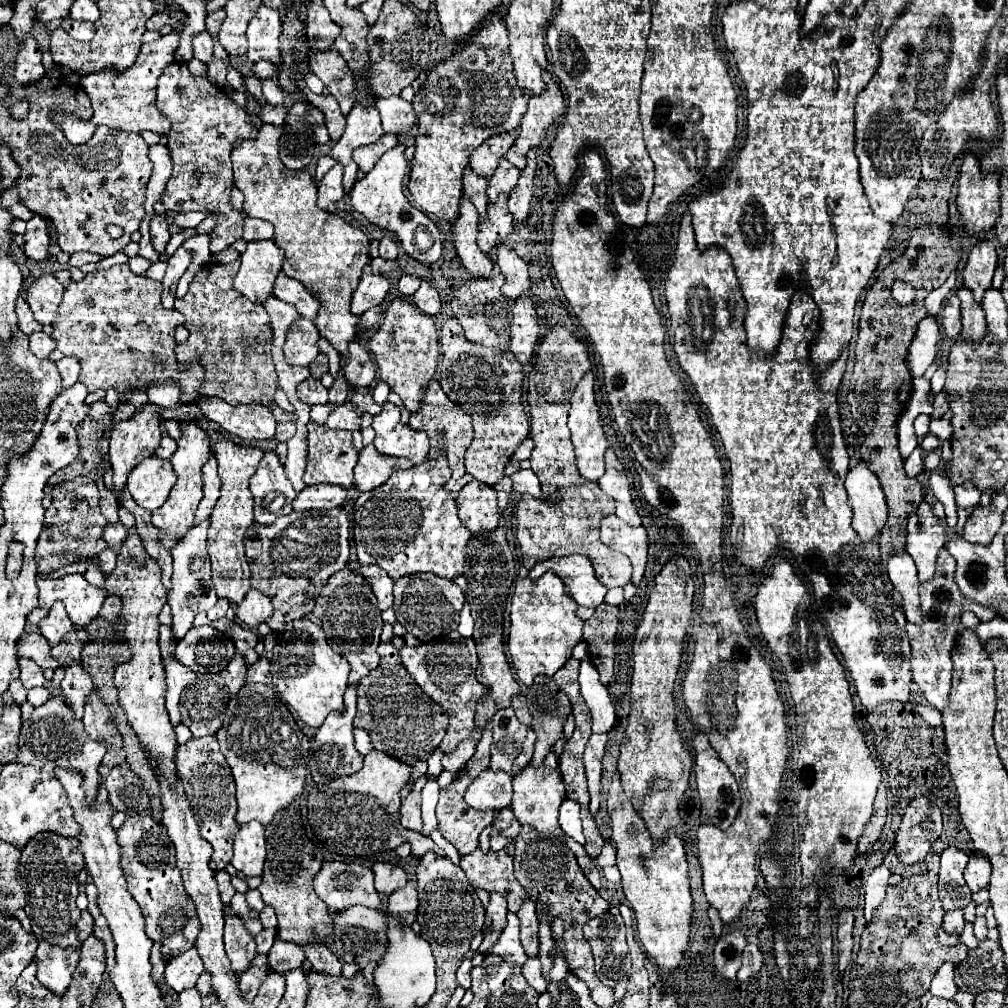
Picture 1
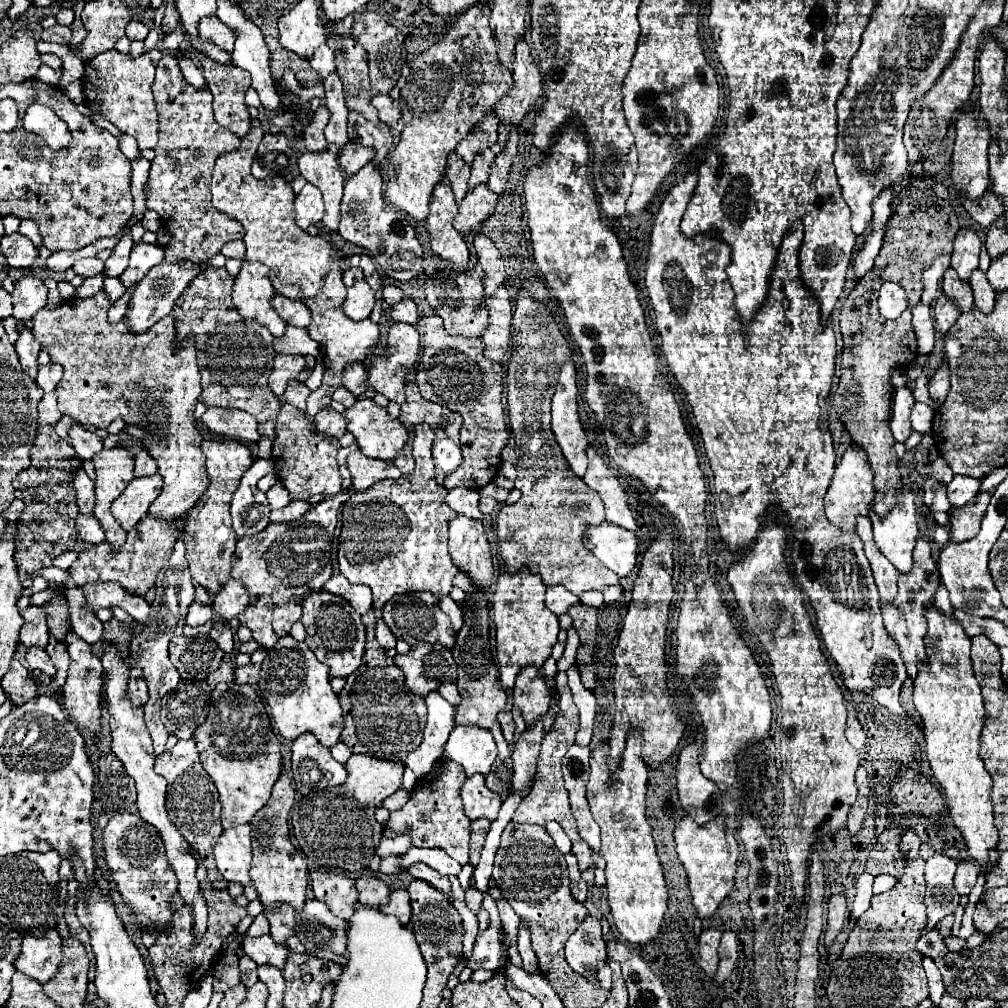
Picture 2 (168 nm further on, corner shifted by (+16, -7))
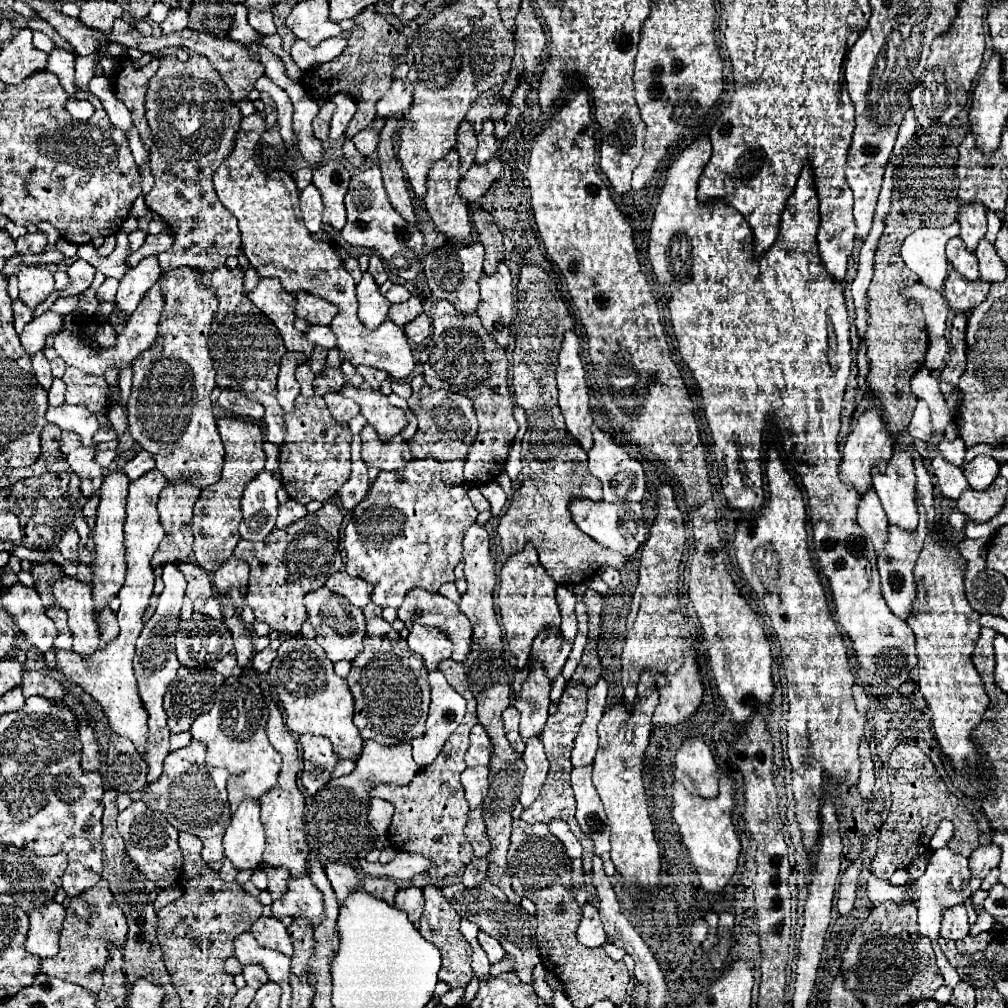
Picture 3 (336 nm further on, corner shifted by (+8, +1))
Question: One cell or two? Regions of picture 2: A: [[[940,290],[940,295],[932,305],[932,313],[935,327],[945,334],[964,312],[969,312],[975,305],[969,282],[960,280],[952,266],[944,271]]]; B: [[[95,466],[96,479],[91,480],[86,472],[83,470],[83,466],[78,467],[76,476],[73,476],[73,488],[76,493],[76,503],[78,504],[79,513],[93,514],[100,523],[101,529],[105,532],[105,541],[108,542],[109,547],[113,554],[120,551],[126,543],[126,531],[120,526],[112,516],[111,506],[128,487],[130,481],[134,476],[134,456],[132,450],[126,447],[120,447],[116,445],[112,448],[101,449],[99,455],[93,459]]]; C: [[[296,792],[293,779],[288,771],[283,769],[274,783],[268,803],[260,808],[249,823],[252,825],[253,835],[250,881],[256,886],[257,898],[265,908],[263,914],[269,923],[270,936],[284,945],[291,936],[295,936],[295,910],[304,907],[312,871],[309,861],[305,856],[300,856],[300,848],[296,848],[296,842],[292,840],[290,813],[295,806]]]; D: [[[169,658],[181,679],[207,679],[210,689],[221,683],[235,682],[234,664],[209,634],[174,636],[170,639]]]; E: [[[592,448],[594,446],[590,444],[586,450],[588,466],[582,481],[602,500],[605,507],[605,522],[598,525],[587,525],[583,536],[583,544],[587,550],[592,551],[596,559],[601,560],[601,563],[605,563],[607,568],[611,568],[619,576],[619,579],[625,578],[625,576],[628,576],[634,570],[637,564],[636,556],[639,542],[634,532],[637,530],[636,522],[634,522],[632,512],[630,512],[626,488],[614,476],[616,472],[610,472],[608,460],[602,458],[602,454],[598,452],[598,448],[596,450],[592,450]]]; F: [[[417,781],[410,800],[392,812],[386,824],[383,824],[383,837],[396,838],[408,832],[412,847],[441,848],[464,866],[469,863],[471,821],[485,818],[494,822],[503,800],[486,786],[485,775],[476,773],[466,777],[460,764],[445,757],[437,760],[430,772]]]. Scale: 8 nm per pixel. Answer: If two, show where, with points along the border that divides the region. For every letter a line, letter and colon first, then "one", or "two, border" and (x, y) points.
A: two, border (941, 292), (945, 293), (962, 313)
B: two, border (94, 480), (94, 497), (93, 513)
C: two, border (265, 909), (275, 908), (282, 903), (287, 903), (294, 910)
D: two, border (226, 659), (211, 671), (207, 677)
E: two, border (605, 521), (622, 525), (633, 531)
F: two, border (467, 777), (461, 784), (459, 797), (463, 813), (470, 821)

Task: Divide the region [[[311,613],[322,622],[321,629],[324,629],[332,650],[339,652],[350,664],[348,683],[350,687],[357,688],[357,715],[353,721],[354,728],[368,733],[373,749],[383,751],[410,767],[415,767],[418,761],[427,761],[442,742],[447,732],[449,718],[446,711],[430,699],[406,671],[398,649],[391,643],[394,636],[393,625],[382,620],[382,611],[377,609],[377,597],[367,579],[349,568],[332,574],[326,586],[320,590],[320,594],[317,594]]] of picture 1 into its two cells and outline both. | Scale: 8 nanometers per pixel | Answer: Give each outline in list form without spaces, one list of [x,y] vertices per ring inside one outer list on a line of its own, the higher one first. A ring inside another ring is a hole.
[[[341,569],[328,578],[326,586],[317,594],[311,613],[322,622],[321,629],[324,629],[332,650],[347,659],[351,668],[348,683],[350,687],[356,687],[379,664],[377,648],[385,624],[381,617],[382,611],[377,609],[377,597],[371,585],[354,570]]]
[[[384,624],[379,648],[377,648],[379,664],[376,669],[368,673],[367,677],[360,680],[360,683],[356,686],[357,715],[353,725],[354,728],[368,733],[370,740],[372,740],[373,749],[383,751],[383,753],[387,753],[397,761],[408,764],[410,767],[415,767],[418,761],[427,761],[435,749],[438,748],[447,732],[449,718],[446,711],[440,708],[440,705],[433,699],[430,699],[406,671],[398,649],[395,649],[391,643],[391,639],[394,636],[392,628],[393,625]]]

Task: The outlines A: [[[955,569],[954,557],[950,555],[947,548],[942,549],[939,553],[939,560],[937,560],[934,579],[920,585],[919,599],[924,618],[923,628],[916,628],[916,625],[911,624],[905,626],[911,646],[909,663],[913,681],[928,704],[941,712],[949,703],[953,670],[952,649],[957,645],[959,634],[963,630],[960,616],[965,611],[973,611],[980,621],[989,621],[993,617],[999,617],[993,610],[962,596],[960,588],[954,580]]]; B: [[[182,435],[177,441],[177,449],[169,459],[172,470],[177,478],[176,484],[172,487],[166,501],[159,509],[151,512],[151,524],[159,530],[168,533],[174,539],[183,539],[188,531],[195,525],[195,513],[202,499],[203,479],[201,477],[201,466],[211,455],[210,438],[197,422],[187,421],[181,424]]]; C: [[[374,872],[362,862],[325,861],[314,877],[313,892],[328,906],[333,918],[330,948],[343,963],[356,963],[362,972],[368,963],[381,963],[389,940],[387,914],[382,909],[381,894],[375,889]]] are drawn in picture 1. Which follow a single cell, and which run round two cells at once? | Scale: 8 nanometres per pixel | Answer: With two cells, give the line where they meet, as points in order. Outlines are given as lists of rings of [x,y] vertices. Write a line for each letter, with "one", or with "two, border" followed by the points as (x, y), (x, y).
A: one
B: one
C: two, border (381, 909), (358, 904), (332, 914)

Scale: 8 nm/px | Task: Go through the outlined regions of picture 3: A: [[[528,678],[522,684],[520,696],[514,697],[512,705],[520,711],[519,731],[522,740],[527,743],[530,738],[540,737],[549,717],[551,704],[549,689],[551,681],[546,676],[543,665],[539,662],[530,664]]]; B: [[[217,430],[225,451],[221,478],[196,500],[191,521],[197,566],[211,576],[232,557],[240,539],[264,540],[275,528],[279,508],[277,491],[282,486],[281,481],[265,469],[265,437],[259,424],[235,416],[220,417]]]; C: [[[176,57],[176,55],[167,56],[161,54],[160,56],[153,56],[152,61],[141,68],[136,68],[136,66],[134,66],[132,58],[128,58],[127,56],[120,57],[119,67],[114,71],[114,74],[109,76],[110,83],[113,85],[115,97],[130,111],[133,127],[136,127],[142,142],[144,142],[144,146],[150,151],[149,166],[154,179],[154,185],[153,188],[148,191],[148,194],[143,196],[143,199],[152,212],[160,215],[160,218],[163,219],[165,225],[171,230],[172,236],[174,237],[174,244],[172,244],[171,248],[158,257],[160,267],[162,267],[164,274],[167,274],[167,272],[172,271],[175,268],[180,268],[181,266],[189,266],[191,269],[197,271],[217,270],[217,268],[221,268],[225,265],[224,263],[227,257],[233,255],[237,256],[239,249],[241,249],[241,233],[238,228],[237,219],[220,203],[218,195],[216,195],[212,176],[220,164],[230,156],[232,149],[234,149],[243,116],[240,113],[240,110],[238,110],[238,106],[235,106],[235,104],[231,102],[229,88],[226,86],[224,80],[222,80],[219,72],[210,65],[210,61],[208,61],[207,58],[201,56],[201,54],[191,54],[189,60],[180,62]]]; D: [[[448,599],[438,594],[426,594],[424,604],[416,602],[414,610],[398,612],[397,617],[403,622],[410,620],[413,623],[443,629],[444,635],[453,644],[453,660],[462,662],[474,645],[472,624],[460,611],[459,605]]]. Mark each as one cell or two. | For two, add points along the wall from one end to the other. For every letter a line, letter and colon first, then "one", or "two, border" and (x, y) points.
A: one
B: two, border (264, 469), (247, 483), (241, 493), (241, 519), (238, 524), (238, 532), (241, 538)
C: two, border (159, 56), (159, 67), (147, 82), (144, 94), (144, 115), (151, 130), (149, 148)
D: one

